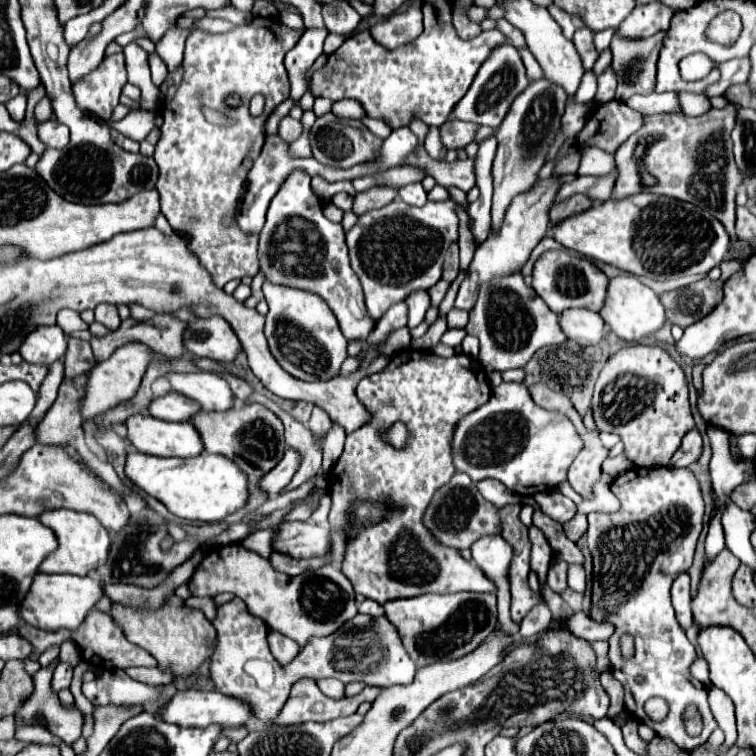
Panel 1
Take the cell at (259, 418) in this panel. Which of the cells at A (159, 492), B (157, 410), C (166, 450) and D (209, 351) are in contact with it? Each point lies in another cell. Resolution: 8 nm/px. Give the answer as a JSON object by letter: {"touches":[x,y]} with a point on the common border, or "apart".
{"A":{"touches":[228,459]},"B":{"touches":[194,414]},"C":{"touches":[198,435]},"D":"apart"}

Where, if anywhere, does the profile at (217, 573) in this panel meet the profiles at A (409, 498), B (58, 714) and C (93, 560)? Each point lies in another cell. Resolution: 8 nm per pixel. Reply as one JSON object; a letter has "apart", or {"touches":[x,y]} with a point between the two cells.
{"A":{"touches":[348,579]},"B":"apart","C":"apart"}

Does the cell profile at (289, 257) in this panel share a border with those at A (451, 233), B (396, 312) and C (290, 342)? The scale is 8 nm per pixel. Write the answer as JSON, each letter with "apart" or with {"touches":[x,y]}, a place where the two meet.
{"A":{"touches":[357,278]},"B":{"touches":[371,331]},"C":{"touches":[316,295]}}

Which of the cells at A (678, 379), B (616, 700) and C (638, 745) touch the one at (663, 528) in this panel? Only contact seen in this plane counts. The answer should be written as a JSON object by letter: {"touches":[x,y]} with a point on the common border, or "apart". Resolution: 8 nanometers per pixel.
{"A":{"touches":[651,467]},"B":{"touches":[622,685]},"C":{"touches":[633,716]}}

